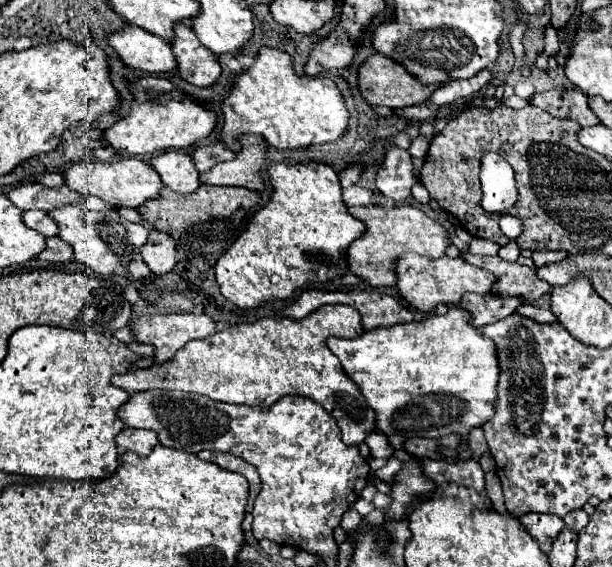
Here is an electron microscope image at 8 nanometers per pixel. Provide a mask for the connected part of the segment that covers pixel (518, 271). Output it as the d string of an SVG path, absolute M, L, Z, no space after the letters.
M462 254L466 262L472 266L484 268L496 276L492 294L510 298L510 296L526 296L526 302L534 302L544 294L552 292L552 284L546 284L536 276L534 266L522 266L518 262L506 262L500 256L472 256L472 254Z

